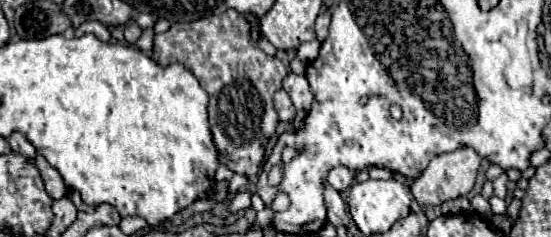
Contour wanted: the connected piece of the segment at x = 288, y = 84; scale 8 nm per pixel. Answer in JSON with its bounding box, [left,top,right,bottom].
[282,73,314,113]

